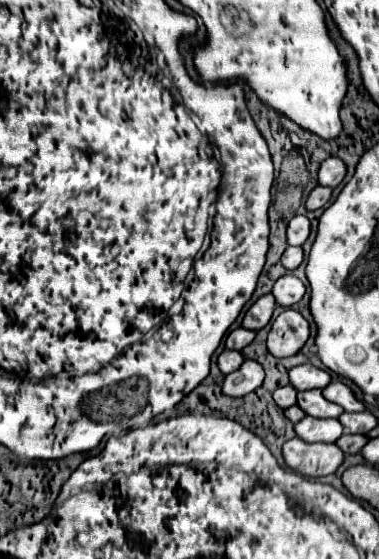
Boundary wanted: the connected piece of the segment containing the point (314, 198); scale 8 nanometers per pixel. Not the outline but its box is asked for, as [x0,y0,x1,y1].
[304,185,332,211]

